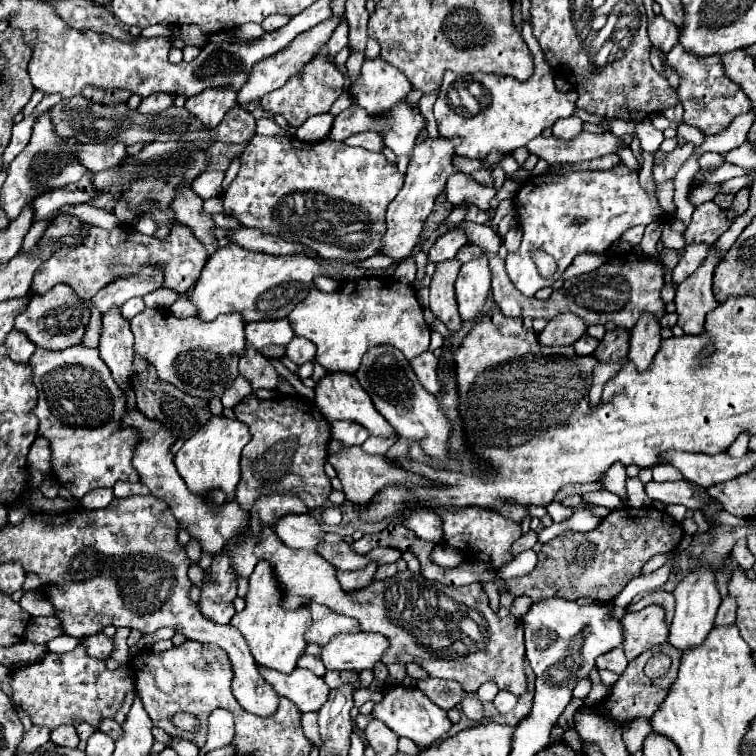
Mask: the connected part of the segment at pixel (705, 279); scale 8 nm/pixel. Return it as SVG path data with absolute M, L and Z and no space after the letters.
M716 244L710 246L710 254L704 258L700 268L688 276L682 284L678 284L676 290L676 312L678 312L678 324L686 334L698 334L704 330L704 318L708 312L712 312L718 302L712 294L712 272L720 264L722 252L716 248Z

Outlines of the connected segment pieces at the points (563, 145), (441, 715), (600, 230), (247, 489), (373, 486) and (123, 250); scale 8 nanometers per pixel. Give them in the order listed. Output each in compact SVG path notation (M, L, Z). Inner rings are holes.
M582 132L572 142L562 142L558 138L544 138L538 136L528 142L528 152L540 156L548 164L566 164L566 162L582 162L582 160L594 160L598 156L616 152L622 146L620 138L612 132L606 134L588 134Z
M402 684L398 686L384 686L382 690L384 698L374 704L372 718L384 722L394 734L410 738L420 750L430 748L440 736L444 736L450 730L450 720L446 710L436 706L428 696L424 696L418 688L406 688Z
M624 164L610 170L596 172L564 172L530 176L514 198L524 238L516 254L508 254L506 272L512 284L524 294L534 296L540 288L552 286L564 270L572 264L574 256L582 252L606 252L620 236L632 226L648 226L652 222L666 222L670 218L658 204L656 194L648 194L638 184L638 172ZM532 250L544 250L554 256L558 270L552 278L542 278L532 260Z
M250 394L234 406L234 414L252 432L252 440L242 450L242 478L236 490L236 502L242 508L250 510L256 498L266 492L294 492L310 510L322 506L328 500L332 486L324 472L324 464L330 436L328 420L318 408L314 418L308 404L298 398L260 400L256 394Z
M350 446L350 448L342 448L340 452L336 454L330 454L328 456L328 462L334 466L342 486L344 486L344 494L346 494L346 500L350 500L352 504L358 504L358 506L364 506L366 502L370 502L374 498L374 494L384 488L386 484L402 484L411 483L416 485L430 485L429 480L426 480L423 476L414 476L402 468L394 468L392 464L386 462L384 456L378 456L378 454L366 454L360 446Z
M174 224L172 232L164 240L158 240L154 236L144 236L144 234L140 234L140 232L136 232L134 228L128 228L128 226L118 226L114 230L102 230L102 228L92 226L90 228L90 238L86 238L86 242L82 246L78 246L74 250L56 250L46 262L42 262L42 266L34 274L32 292L34 294L46 294L52 286L62 282L62 284L72 286L74 292L82 300L90 300L102 286L110 284L114 278L132 274L142 262L150 262L152 266L162 266L164 268L164 286L166 288L176 290L176 292L188 292L200 278L202 266L206 264L206 252L204 252L204 246L194 238L192 230L186 228L184 224Z

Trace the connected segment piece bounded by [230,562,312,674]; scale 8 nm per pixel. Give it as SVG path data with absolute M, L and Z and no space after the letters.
M258 562L250 576L250 590L246 594L246 608L230 620L230 626L238 628L244 636L246 644L250 646L250 652L258 666L278 670L282 674L292 674L296 668L300 656L306 650L306 630L310 626L310 610L298 608L298 610L284 610L280 588L276 586L276 578L272 572L272 566L268 562Z

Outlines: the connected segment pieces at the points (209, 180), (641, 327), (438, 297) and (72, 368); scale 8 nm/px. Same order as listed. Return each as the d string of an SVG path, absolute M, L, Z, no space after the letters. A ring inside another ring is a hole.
M204 172L202 176L198 176L192 184L192 190L202 198L202 200L208 200L212 196L220 196L220 184L224 180L226 172Z
M642 314L642 318L630 330L630 354L628 358L638 370L646 370L656 352L660 350L660 322L654 314Z
M444 260L436 264L436 272L430 282L430 310L436 318L440 318L448 330L458 330L462 326L462 318L458 314L454 282L460 272L460 260Z
M74 346L70 350L60 352L38 348L30 358L30 366L34 368L34 386L38 388L38 404L34 408L34 414L40 420L38 436L48 438L50 442L52 478L60 486L68 488L74 498L82 498L94 488L112 488L118 480L138 482L138 472L132 466L134 444L138 442L138 434L132 428L120 426L122 414L126 410L126 396L114 382L98 350L88 346Z

